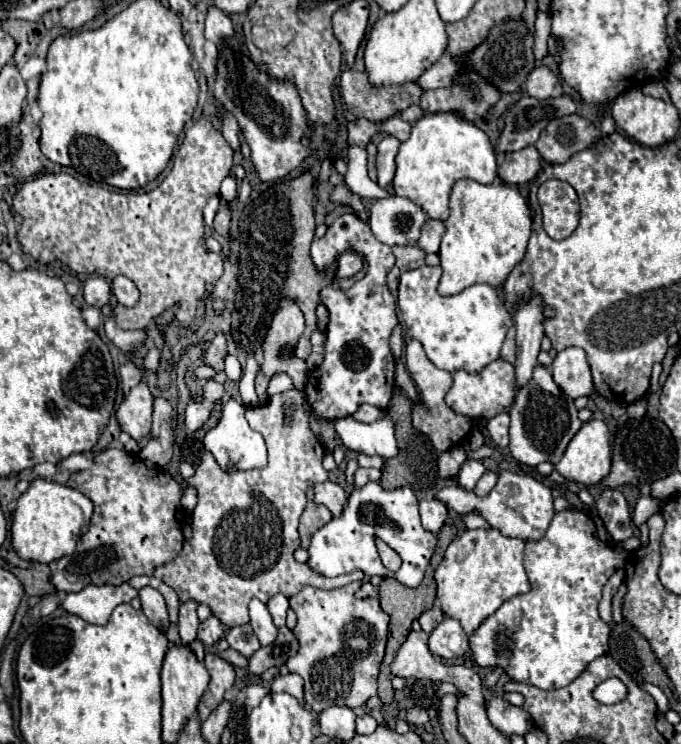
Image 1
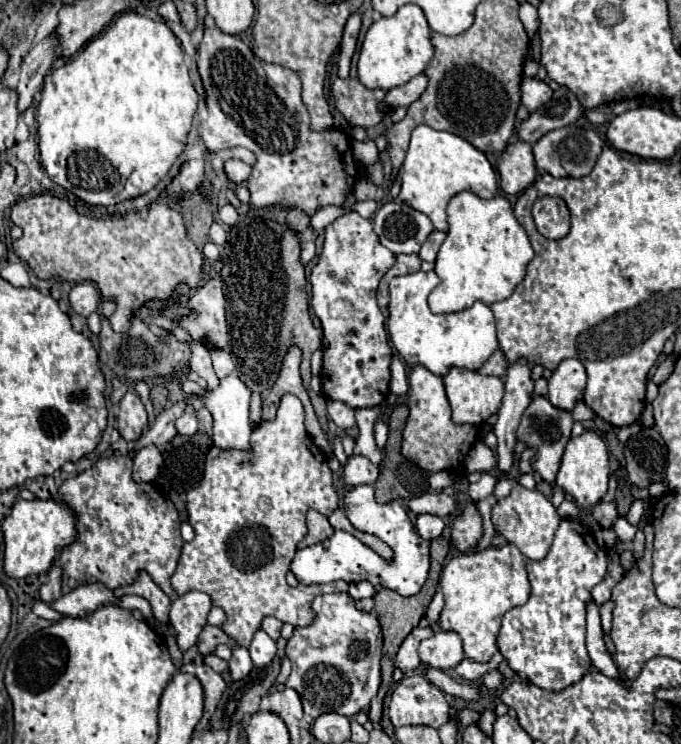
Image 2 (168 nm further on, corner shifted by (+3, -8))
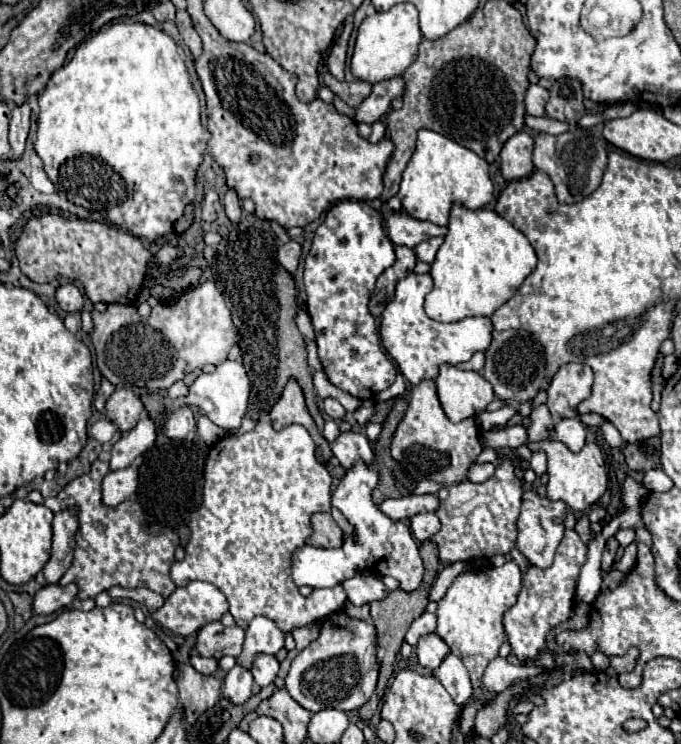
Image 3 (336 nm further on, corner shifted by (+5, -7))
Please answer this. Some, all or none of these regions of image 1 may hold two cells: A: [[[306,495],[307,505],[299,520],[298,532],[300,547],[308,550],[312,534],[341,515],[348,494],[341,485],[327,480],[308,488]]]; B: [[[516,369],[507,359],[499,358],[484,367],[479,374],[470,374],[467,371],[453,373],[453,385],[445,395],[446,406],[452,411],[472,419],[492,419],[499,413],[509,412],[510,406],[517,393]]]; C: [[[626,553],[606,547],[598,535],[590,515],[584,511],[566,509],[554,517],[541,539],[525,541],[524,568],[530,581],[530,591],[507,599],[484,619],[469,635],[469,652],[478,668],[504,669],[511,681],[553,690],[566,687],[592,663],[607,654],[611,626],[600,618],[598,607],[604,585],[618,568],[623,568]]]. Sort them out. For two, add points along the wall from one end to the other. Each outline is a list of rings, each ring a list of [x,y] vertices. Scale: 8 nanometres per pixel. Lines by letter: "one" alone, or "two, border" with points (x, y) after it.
A: two, border (313, 488), (313, 499), (317, 503), (322, 504), (333, 517)
B: one
C: one

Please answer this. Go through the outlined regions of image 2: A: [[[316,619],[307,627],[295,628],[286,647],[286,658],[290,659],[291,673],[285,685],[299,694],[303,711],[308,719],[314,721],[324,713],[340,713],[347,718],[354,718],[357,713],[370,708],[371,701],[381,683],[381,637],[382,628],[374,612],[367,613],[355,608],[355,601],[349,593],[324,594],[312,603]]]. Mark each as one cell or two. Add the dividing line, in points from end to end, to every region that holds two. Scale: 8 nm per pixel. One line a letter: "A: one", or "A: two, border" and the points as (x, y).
A: one

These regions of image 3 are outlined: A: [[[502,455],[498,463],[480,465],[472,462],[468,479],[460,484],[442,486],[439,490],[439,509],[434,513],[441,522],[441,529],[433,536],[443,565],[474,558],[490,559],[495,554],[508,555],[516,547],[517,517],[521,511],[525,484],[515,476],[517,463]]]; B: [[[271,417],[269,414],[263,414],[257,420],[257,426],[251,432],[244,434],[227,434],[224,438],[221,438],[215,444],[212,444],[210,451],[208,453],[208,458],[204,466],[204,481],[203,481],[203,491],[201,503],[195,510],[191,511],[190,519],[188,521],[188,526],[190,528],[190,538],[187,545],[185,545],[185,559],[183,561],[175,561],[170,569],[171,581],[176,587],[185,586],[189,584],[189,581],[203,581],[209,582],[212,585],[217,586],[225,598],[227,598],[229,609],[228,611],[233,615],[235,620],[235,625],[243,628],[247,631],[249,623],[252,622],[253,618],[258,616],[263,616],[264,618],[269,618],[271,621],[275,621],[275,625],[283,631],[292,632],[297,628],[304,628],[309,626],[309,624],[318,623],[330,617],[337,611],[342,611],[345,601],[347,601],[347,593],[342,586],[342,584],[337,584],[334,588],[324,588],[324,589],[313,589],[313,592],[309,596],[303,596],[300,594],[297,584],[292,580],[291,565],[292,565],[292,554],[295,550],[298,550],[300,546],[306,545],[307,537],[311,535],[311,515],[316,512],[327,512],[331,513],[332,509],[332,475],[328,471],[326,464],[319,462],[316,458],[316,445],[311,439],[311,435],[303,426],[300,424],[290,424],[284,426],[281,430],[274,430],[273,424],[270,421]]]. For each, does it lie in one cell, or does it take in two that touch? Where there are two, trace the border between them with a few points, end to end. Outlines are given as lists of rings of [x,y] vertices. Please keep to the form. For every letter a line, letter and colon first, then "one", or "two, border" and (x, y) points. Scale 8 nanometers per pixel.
A: two, border (495, 464), (493, 473), (485, 481), (475, 483), (468, 479)
B: one

